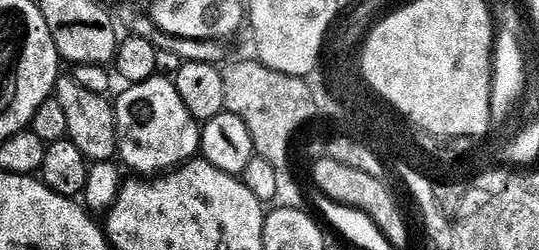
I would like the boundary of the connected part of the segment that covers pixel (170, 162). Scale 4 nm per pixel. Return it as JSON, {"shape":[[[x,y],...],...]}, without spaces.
{"shape":[[[156,76],[144,82],[136,82],[126,87],[128,90],[114,103],[115,123],[119,128],[118,157],[139,176],[162,176],[170,171],[178,170],[184,162],[191,161],[201,150],[201,126],[195,117],[185,108],[185,100],[181,98],[174,81],[170,77]]]}

